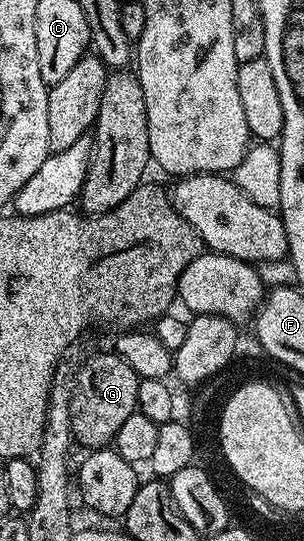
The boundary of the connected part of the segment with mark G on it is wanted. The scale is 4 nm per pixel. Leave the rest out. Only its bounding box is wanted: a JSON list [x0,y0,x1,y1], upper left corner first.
[69,351,141,450]

